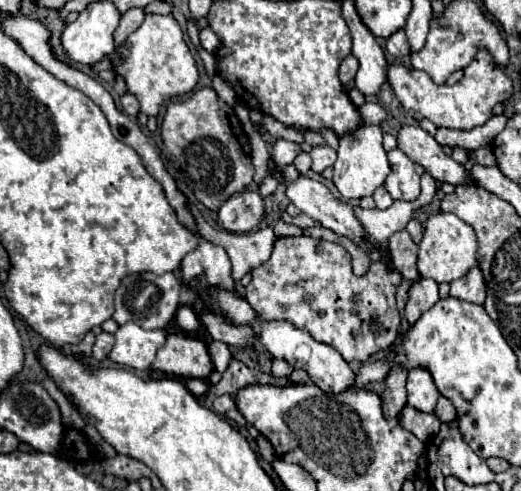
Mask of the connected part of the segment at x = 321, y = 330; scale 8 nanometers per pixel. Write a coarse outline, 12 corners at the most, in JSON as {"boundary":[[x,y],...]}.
{"boundary":[[278,238],[244,298],[348,364],[388,350],[402,276]]}

